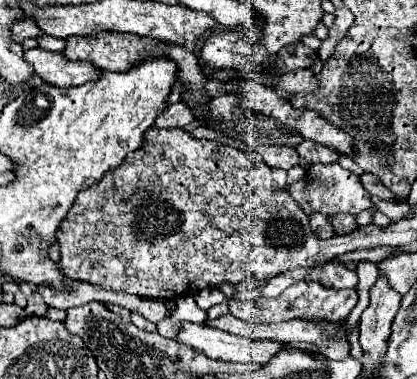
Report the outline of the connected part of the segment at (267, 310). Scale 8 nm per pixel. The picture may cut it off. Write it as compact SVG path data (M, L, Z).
M299 281L287 287L279 297L275 299L259 299L259 301L239 301L231 299L229 309L235 317L247 321L247 323L281 323L289 321L295 317L305 317L305 319L323 319L327 317L329 321L339 321L337 315L349 315L351 309L357 305L359 295L355 289L331 289L323 287L317 281Z

